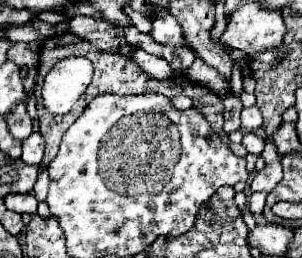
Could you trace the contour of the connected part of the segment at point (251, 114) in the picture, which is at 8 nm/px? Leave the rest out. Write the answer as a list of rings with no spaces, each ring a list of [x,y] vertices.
[[[258,106],[244,108],[242,114],[240,114],[240,120],[242,120],[244,132],[256,132],[262,126],[262,114],[260,114]]]

